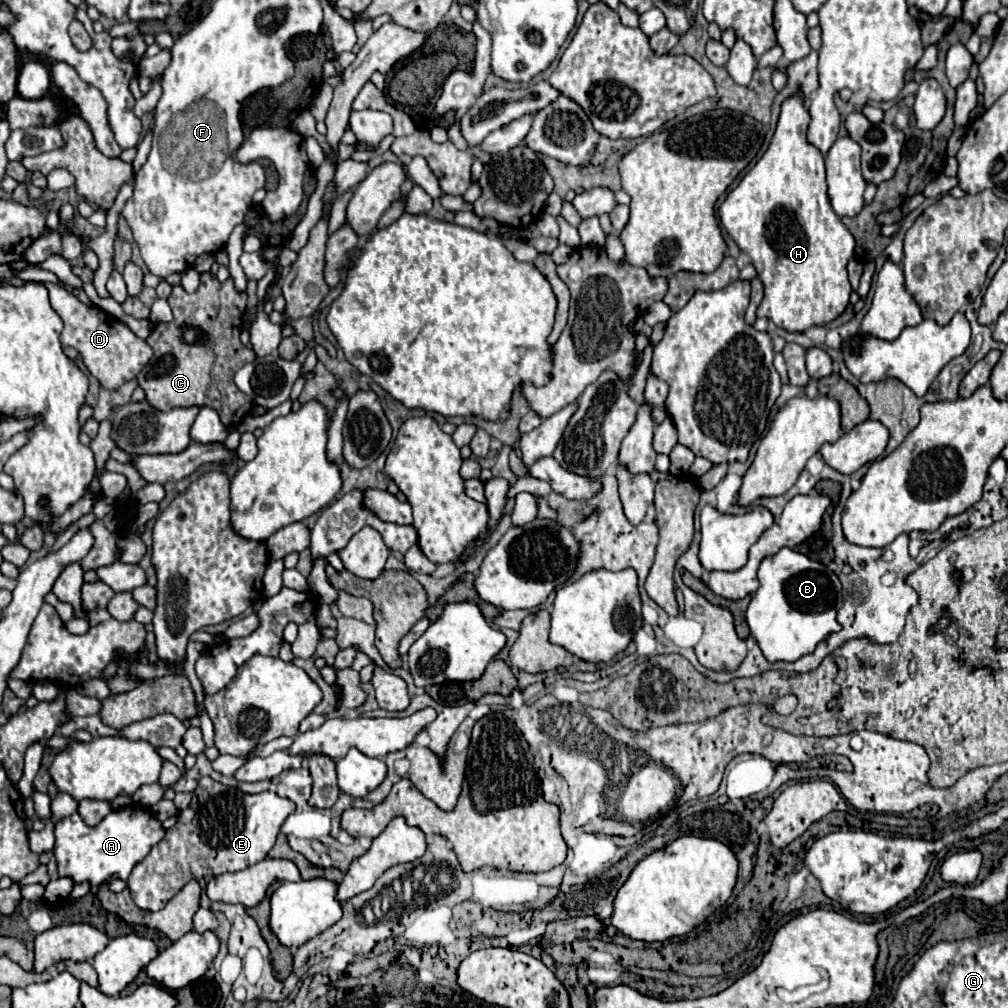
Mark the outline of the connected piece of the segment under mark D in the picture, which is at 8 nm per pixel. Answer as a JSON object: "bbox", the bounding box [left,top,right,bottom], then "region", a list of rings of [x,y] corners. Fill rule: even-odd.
{"bbox":[46,283,152,389],"region":[[[46,283],[46,287],[50,291],[52,309],[64,321],[60,343],[66,347],[74,347],[80,353],[86,369],[100,381],[104,389],[118,389],[122,383],[136,377],[142,371],[142,367],[152,359],[150,345],[144,339],[136,337],[122,321],[118,321],[116,317],[112,317],[96,305],[84,305],[64,287],[52,283]]]}

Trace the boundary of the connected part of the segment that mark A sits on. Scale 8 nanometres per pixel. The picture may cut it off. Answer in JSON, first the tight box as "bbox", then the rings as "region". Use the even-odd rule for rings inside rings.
{"bbox":[54,805,164,887],"region":[[[128,805],[120,811],[112,811],[100,825],[88,827],[78,813],[56,823],[56,845],[54,855],[58,861],[58,875],[70,877],[74,883],[88,881],[92,887],[108,885],[112,879],[128,881],[130,871],[140,863],[150,849],[164,837],[162,821],[150,811]]]}

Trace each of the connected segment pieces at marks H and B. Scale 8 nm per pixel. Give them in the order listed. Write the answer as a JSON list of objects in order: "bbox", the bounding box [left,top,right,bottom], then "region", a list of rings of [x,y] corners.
[{"bbox":[718,97,854,333],"region":[[[800,97],[784,101],[780,121],[768,151],[742,177],[738,187],[728,193],[718,209],[720,223],[738,243],[740,251],[752,259],[752,265],[764,283],[764,299],[756,315],[770,319],[776,327],[790,333],[804,333],[810,327],[832,323],[844,313],[852,293],[846,265],[854,255],[854,237],[844,227],[842,219],[832,211],[824,173],[824,157],[806,141],[808,123],[810,115]]]},{"bbox":[746,547,842,661],"region":[[[784,547],[776,555],[770,555],[760,563],[758,581],[760,587],[752,595],[752,601],[746,609],[746,621],[752,637],[758,641],[768,661],[798,661],[800,657],[810,655],[818,643],[828,639],[828,635],[840,631],[840,623],[836,621],[836,613],[842,607],[840,579],[826,565],[810,561],[806,555]]]}]

